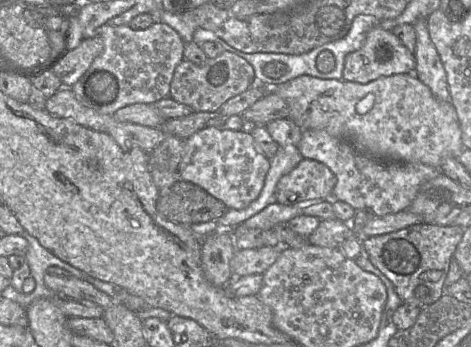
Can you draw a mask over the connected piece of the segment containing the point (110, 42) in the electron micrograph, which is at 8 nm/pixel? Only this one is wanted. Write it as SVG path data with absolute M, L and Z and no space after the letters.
M154 22L144 30L134 30L128 25L107 26L99 34L104 43L103 52L94 59L89 69L70 87L76 99L94 111L113 115L117 110L136 103L154 104L169 97L170 84L176 66L184 59L185 42L169 25Z

